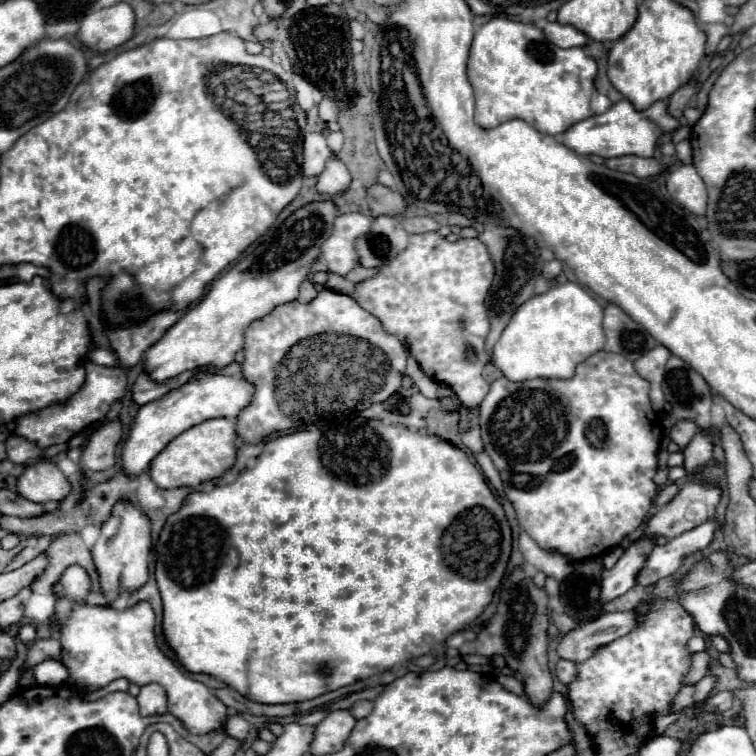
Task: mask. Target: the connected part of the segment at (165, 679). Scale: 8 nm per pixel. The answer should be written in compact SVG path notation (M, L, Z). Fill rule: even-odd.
M72 565L66 567L64 573L60 575L60 579L54 583L52 587L54 595L56 595L56 605L54 605L54 615L52 615L52 629L56 629L60 633L60 641L62 641L62 663L68 667L68 681L78 687L84 693L96 691L106 687L110 681L114 679L128 679L130 683L158 683L166 689L168 695L168 711L178 717L186 729L190 729L196 735L214 731L214 729L222 729L228 715L226 715L226 705L220 703L218 697L214 697L210 693L210 689L200 683L194 681L190 677L186 677L178 665L168 659L156 643L156 635L154 635L154 611L150 607L150 603L136 603L132 607L126 609L114 609L112 605L92 605L88 603L88 593L92 591L92 581L90 575L86 573L84 567L80 565Z

